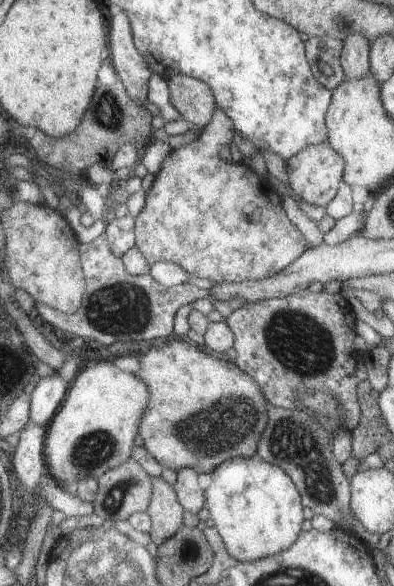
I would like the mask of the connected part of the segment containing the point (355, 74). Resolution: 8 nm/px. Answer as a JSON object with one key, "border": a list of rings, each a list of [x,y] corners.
{"border":[[[362,33],[345,34],[342,42],[341,65],[347,79],[359,79],[371,73],[369,43]]]}

